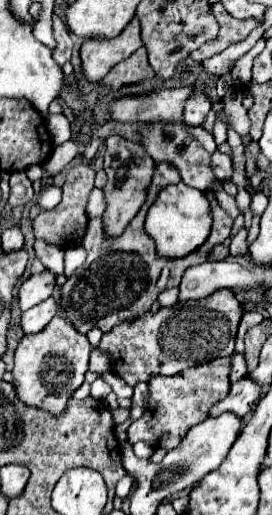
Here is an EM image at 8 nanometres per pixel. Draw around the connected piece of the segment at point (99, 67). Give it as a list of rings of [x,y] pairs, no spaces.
[[[133,18],[127,28],[111,40],[85,40],[81,54],[81,72],[87,82],[101,80],[115,64],[129,58],[137,48],[141,48],[139,20]]]

